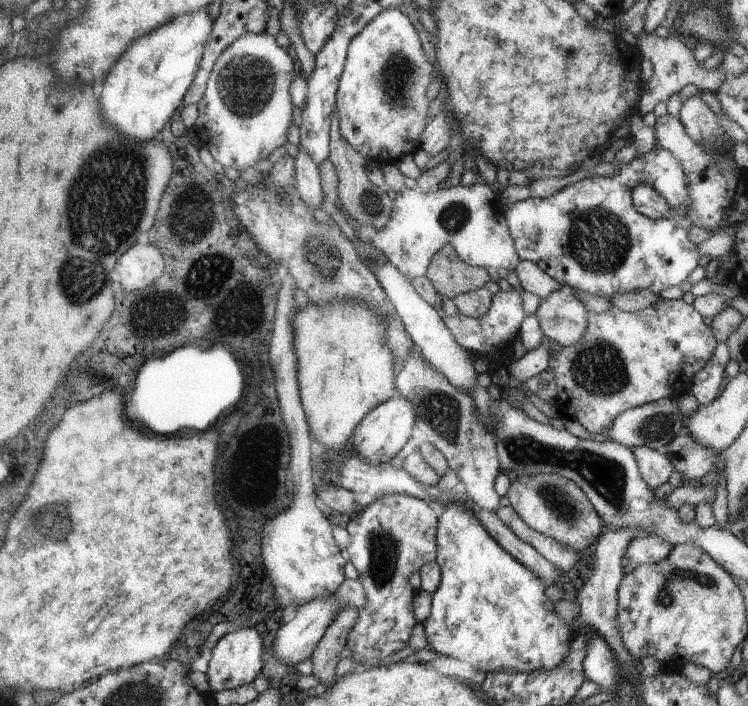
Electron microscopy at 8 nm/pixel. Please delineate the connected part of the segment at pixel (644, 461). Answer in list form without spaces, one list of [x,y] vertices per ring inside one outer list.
[[[642,447],[634,448],[632,453],[642,479],[652,491],[656,491],[659,486],[666,483],[675,472],[672,462],[660,450]]]

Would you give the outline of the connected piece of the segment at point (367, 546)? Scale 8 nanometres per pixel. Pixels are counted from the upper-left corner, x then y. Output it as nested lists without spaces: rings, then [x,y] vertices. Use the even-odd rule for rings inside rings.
[[[392,494],[372,502],[352,519],[346,530],[351,537],[349,562],[359,574],[366,591],[366,606],[360,608],[358,622],[347,640],[347,649],[356,663],[355,672],[375,667],[384,658],[403,650],[418,623],[413,614],[416,590],[409,578],[422,566],[436,561],[437,510],[418,497]]]

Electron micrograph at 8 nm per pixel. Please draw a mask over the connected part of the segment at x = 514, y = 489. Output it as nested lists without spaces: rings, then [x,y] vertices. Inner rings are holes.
[[[554,474],[520,476],[512,482],[507,493],[512,509],[535,532],[551,537],[576,551],[583,551],[594,544],[602,528],[601,517],[586,496],[574,482]]]

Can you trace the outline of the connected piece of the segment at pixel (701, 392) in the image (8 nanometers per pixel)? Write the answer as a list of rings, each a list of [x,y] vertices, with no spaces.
[[[718,342],[710,360],[700,371],[693,374],[690,391],[699,405],[713,404],[721,396],[724,368],[730,362],[730,356],[727,344]]]

